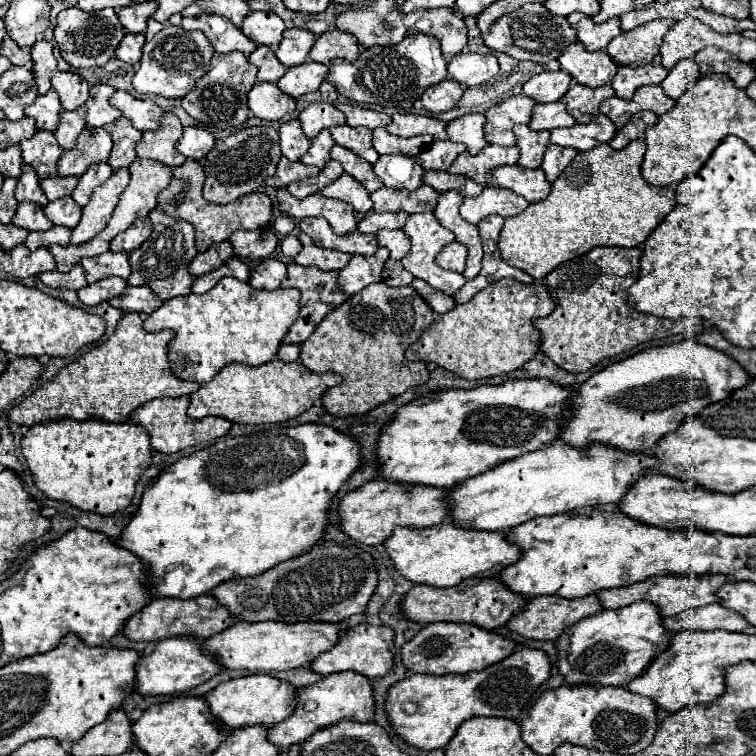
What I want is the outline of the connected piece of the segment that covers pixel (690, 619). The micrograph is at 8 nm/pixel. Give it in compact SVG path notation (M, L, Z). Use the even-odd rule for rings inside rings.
M721 603L707 605L699 611L683 611L679 615L665 617L665 623L673 633L683 631L683 629L691 629L691 631L713 631L713 629L747 631L751 627L743 615L729 611Z

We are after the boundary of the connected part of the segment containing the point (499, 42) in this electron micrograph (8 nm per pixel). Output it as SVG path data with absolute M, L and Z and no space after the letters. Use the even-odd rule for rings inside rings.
M529 3L519 11L505 15L503 19L499 19L499 23L495 23L495 27L491 27L489 33L483 35L483 43L489 49L507 53L513 59L529 59L541 65L545 65L551 59L557 59L561 51L565 51L575 41L577 41L577 35L575 35L575 29L569 25L569 21L565 17L551 15L547 7L541 3Z

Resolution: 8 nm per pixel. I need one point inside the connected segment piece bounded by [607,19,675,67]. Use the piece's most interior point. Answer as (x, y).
(634, 48)

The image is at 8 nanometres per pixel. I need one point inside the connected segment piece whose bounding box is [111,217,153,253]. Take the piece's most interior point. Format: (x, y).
(141, 229)

